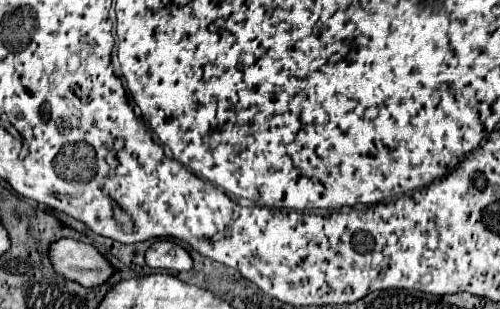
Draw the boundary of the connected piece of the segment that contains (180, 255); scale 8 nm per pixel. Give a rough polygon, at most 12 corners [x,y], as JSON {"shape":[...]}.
{"shape":[[156,240],[146,250],[146,264],[158,270],[192,268],[186,248]]}

